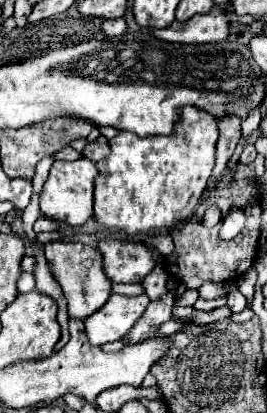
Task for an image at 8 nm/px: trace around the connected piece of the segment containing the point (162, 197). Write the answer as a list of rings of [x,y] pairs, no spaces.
[[[193,105],[181,107],[181,115],[177,119],[177,127],[171,135],[157,137],[137,137],[129,131],[119,131],[117,137],[109,141],[111,153],[107,159],[95,163],[99,175],[95,177],[95,219],[107,227],[123,229],[129,235],[147,233],[151,229],[169,229],[183,221],[187,221],[203,191],[207,189],[207,181],[215,163],[215,143],[217,143],[217,119],[203,109],[193,109]]]

